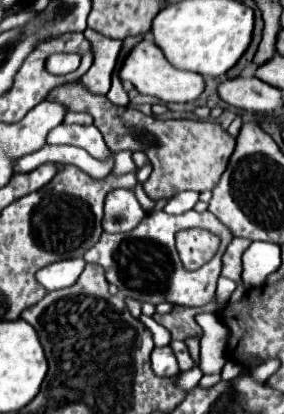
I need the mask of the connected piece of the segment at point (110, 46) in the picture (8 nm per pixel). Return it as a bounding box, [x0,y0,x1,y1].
[81,28,121,94]

